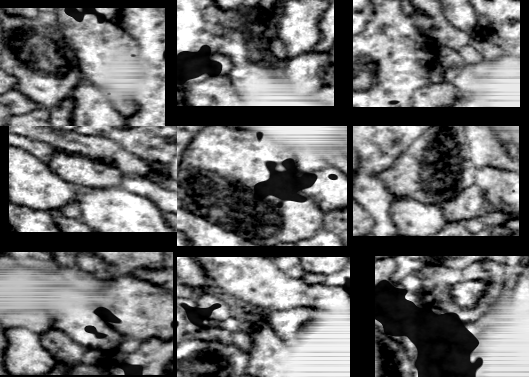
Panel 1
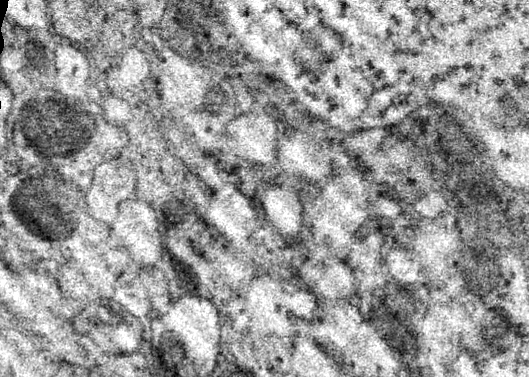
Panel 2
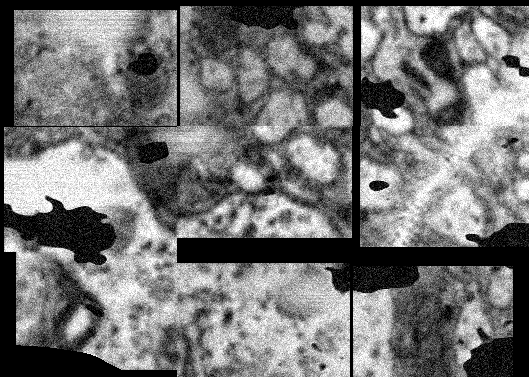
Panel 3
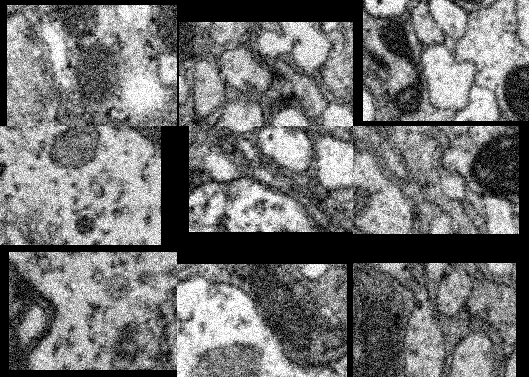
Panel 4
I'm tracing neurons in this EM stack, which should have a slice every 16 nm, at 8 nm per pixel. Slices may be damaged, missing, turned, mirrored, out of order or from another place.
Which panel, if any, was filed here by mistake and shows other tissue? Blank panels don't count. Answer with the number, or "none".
1

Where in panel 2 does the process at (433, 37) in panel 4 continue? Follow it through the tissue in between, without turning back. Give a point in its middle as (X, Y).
(155, 279)

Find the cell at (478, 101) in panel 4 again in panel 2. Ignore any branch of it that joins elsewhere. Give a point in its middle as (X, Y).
(113, 181)

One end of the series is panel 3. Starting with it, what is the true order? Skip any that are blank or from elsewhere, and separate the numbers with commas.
3, 4, 2

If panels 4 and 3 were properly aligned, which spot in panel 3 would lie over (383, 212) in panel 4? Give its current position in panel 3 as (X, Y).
(455, 213)

